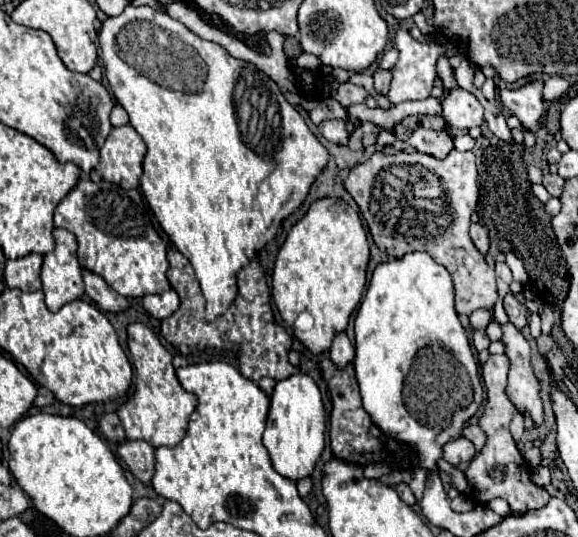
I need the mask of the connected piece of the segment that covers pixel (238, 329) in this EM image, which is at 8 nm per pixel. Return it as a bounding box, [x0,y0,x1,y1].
[160,249,298,383]

